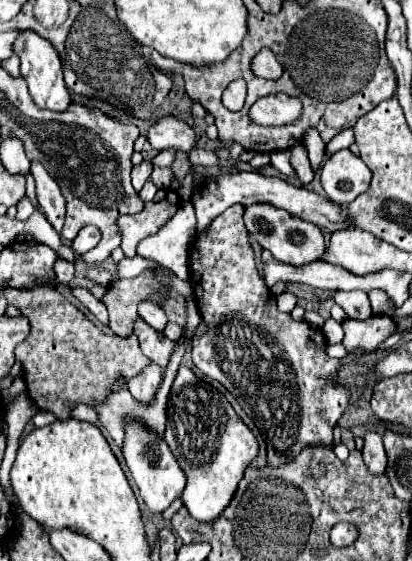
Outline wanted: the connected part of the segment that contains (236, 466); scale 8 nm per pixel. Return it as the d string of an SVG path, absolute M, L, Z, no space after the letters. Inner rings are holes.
M179 365L167 401L167 429L163 437L187 477L181 493L183 505L197 521L217 519L235 495L245 467L259 453L255 435L219 391L197 379L189 367Z

